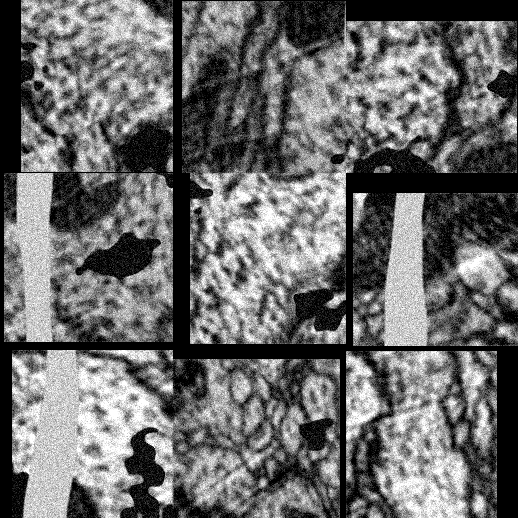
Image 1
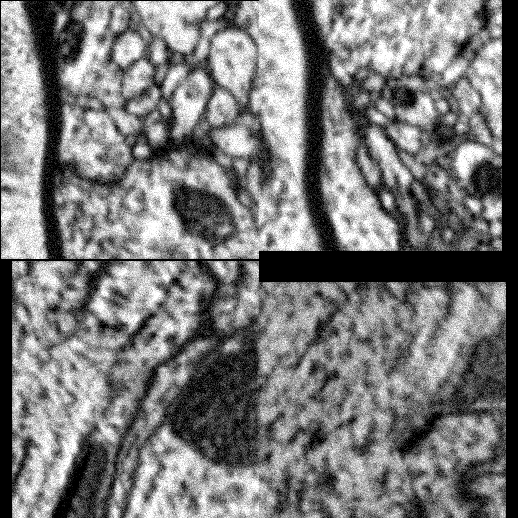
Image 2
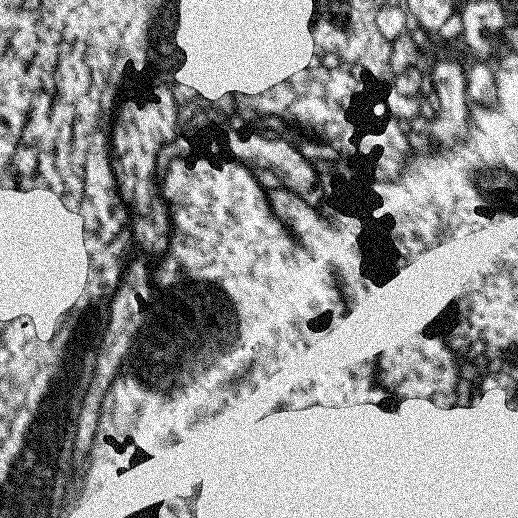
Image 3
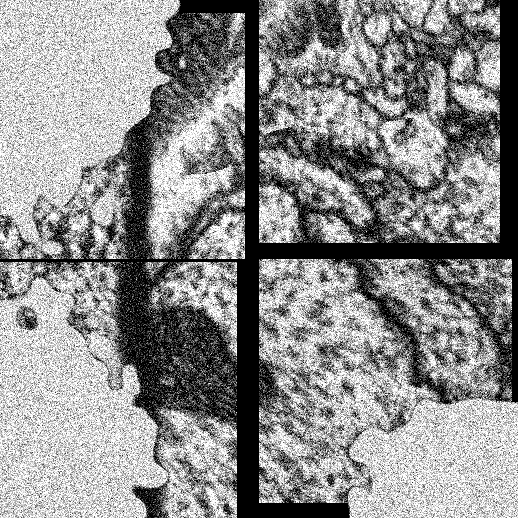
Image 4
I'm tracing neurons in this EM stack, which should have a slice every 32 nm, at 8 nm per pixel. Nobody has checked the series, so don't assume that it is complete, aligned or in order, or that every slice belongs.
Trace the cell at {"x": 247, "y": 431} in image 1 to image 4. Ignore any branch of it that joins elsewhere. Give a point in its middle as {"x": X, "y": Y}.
{"x": 393, "y": 55}

